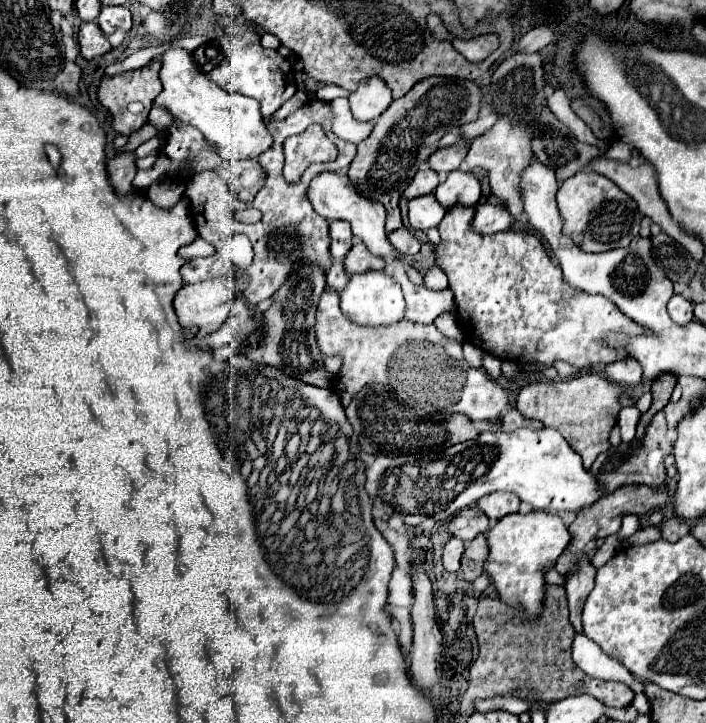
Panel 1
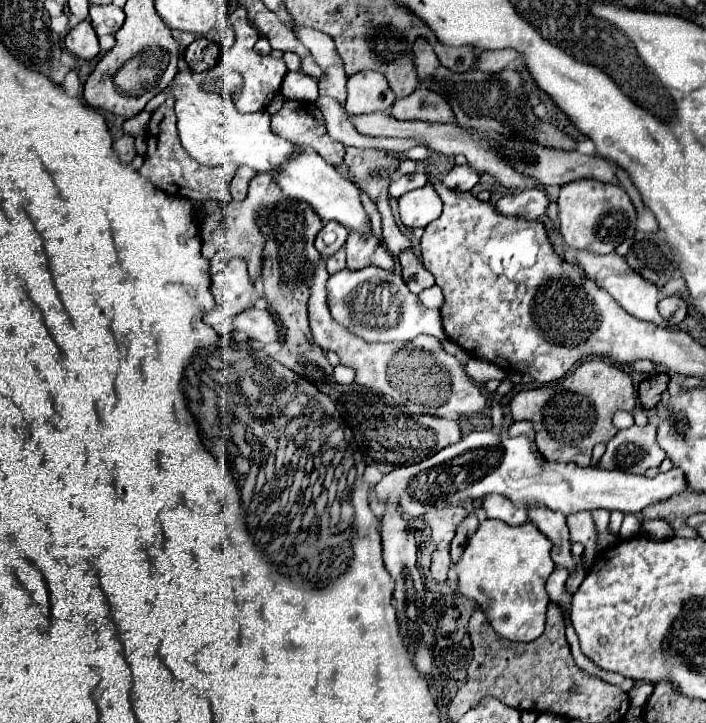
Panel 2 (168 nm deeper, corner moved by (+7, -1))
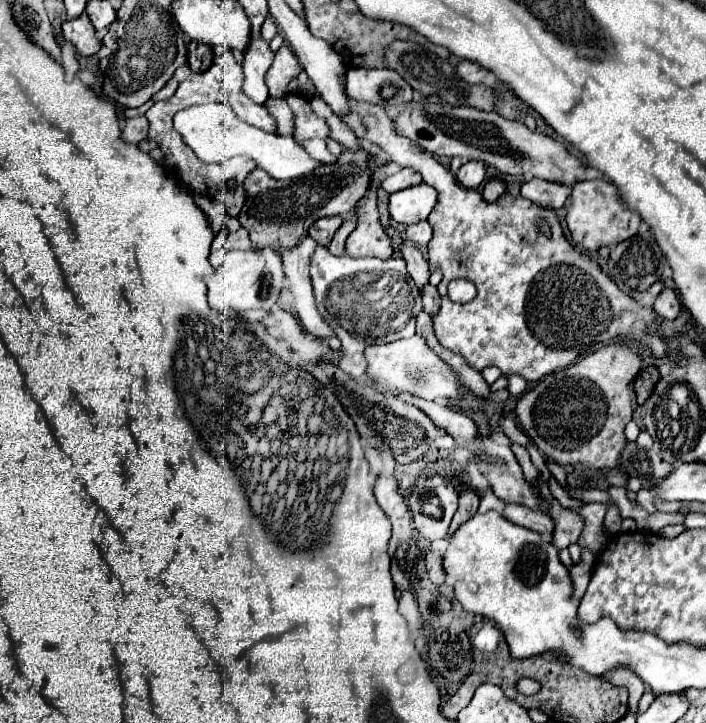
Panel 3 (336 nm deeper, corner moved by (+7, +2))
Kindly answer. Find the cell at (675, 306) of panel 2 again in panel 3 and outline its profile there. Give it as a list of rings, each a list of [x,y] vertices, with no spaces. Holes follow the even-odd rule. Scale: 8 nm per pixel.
[[[664,289],[654,301],[654,311],[664,319],[676,319],[678,313],[680,313],[678,295],[672,289]]]

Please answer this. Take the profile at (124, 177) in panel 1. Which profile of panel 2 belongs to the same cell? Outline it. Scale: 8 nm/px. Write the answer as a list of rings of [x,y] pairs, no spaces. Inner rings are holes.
[[[130,134],[120,136],[120,138],[114,142],[114,150],[116,150],[118,156],[122,158],[122,162],[132,162],[132,158],[136,156],[136,150],[134,150],[134,136],[130,136]]]

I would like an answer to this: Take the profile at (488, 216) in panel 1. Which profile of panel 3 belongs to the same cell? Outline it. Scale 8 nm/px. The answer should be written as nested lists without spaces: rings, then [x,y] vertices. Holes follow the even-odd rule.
[[[530,179],[528,183],[522,185],[520,195],[530,199],[532,203],[536,203],[540,207],[560,209],[560,207],[564,207],[564,203],[570,195],[570,187],[550,183],[550,181],[544,181],[544,179]]]

